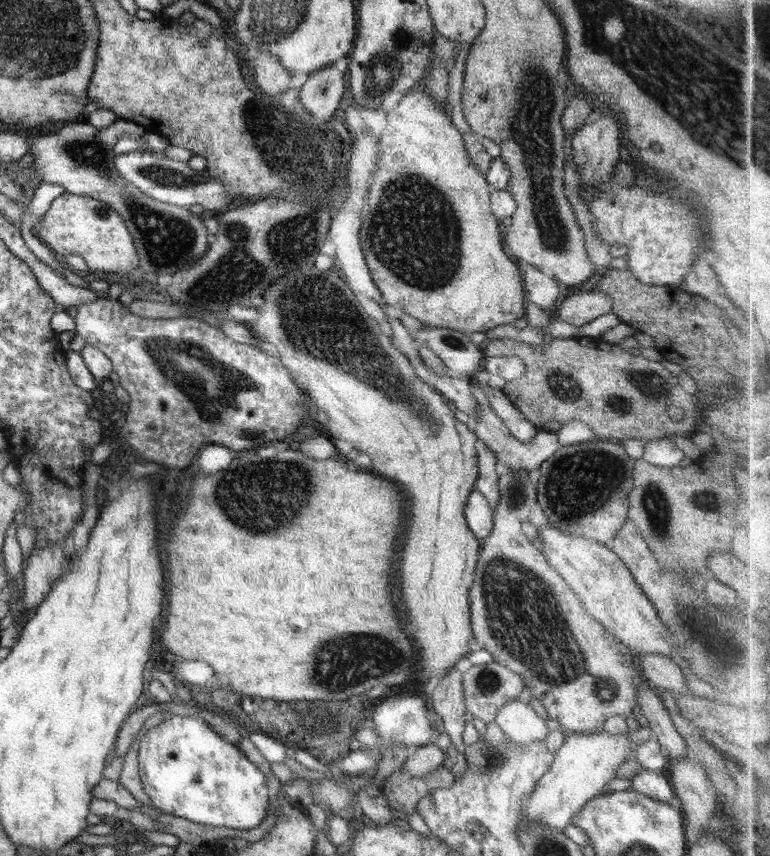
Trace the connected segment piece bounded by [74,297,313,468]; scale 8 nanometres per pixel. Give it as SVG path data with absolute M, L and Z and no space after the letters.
M97 297L86 304L77 306L78 313L75 318L75 332L83 338L86 344L101 350L113 364L113 371L119 376L120 386L128 392L130 400L126 403L125 408L128 411L128 428L120 428L122 436L126 438L126 442L136 448L144 458L158 462L158 464L166 464L172 468L186 468L195 460L196 452L200 448L208 445L223 446L234 451L246 451L247 449L258 448L262 445L268 445L266 442L274 442L274 440L284 440L288 434L292 434L294 430L298 430L304 420L308 420L310 416L309 404L313 405L308 394L294 383L290 371L280 362L278 357L270 356L264 353L256 346L242 344L232 340L222 329L211 326L202 319L196 317L179 316L176 318L144 318L132 314L128 308L124 307L117 299L104 299Z

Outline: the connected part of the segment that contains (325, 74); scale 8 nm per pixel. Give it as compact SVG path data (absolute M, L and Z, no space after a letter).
M335 66L326 67L308 74L308 80L306 80L306 83L300 88L300 102L307 111L310 111L315 116L317 122L318 118L320 118L322 122L328 122L328 120L334 116L334 112L338 110L343 95L343 75L344 74Z

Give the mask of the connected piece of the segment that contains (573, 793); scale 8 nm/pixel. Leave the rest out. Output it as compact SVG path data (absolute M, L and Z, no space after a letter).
M630 729L626 735L612 735L605 730L592 734L567 732L564 743L554 754L550 770L523 800L522 810L527 820L563 831L571 824L571 818L616 778L618 766L627 760L626 753L634 748L630 744L632 732Z

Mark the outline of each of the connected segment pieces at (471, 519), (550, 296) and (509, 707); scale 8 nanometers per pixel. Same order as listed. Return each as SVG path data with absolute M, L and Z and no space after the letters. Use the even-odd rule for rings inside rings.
M476 490L470 492L464 515L468 529L481 540L493 530L493 512L494 510L480 492Z
M518 262L527 300L542 310L554 312L554 302L560 298L558 281L550 278L531 264Z
M516 699L505 704L495 718L507 739L520 744L545 741L548 732L546 720L542 719L528 703Z

